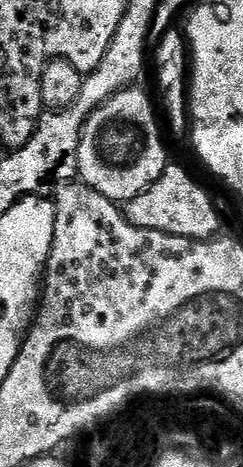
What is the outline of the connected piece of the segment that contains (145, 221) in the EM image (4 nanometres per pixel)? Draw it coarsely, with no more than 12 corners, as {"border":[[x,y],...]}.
{"border":[[184,167],[123,204],[132,225],[187,239],[221,234],[207,189]]}

